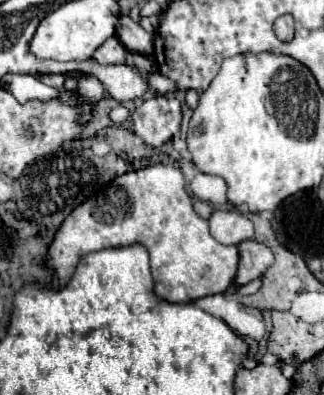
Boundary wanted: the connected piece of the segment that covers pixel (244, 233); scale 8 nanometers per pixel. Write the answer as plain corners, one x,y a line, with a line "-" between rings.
214,211
210,217
210,233
222,245
238,245
254,237
254,225
248,217
236,211

